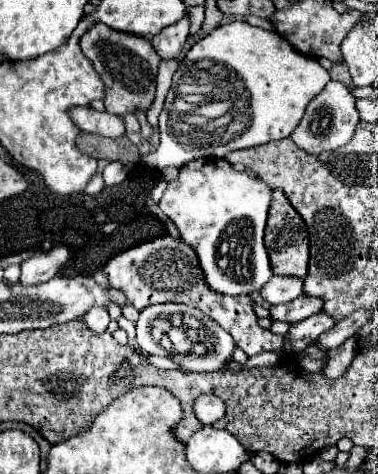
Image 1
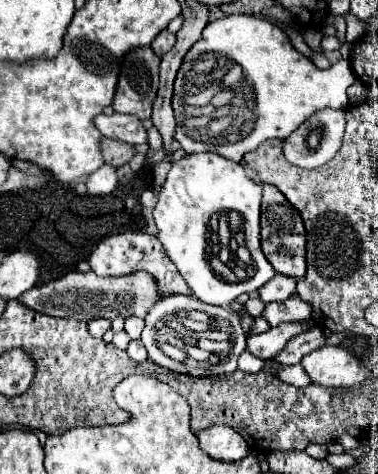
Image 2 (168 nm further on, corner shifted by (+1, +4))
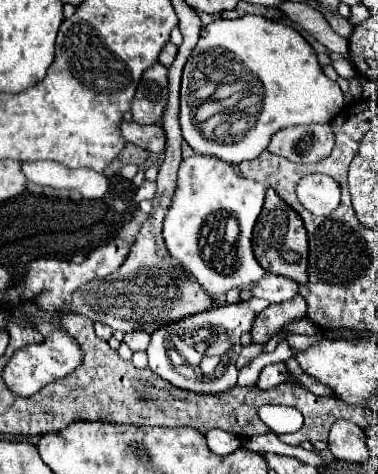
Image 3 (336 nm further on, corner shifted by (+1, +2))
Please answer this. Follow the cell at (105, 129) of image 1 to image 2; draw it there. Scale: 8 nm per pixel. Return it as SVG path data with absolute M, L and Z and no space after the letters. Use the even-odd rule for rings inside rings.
M117 112L111 116L99 114L95 118L95 126L107 138L115 138L133 146L147 144L147 130L143 128L143 122L137 116L117 114Z

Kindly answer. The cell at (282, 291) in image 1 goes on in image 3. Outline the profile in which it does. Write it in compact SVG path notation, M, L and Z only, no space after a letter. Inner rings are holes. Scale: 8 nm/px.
M265 274L265 278L261 278L251 292L255 298L263 298L271 304L281 304L281 302L287 302L293 296L297 296L297 288L299 288L299 284L285 276Z

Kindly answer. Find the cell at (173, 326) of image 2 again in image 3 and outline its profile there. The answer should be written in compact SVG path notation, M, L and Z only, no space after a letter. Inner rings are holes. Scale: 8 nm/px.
M251 298L233 306L215 306L161 326L151 334L147 348L149 368L173 386L191 392L217 394L233 388L237 384L237 356L243 348L239 338L243 332L251 330L257 312L267 306L265 300Z

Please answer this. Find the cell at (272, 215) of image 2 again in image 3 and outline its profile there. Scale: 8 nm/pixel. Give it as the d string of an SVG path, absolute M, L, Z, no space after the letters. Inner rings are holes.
M273 188L267 190L265 196L265 206L261 216L257 218L255 230L253 230L253 252L259 264L271 272L271 274L281 274L287 276L299 284L307 282L307 232L303 228L301 216L285 204Z

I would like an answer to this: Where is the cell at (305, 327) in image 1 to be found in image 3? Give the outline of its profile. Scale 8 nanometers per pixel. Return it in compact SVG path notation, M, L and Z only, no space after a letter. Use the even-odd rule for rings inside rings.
M251 342L251 344L243 346L243 350L241 350L239 358L237 358L239 368L241 368L241 366L245 366L247 362L251 362L253 358L257 358L261 352L263 352L263 344L255 344L255 342Z

